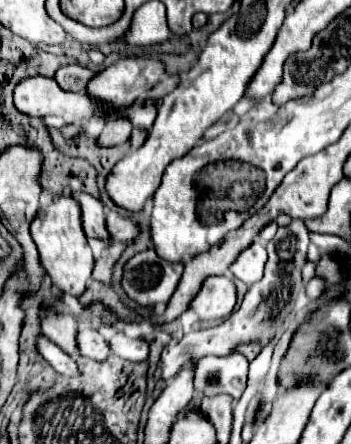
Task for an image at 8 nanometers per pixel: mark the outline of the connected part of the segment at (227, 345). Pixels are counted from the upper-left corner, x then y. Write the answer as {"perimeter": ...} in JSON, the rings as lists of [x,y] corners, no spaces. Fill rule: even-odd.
{"perimeter":[[[293,220],[291,226],[279,228],[275,238],[267,244],[269,260],[265,264],[265,276],[247,290],[239,310],[231,312],[231,316],[227,316],[225,322],[221,322],[219,326],[199,330],[199,332],[189,332],[179,340],[179,344],[167,346],[163,350],[163,354],[161,354],[163,380],[171,381],[176,378],[179,370],[183,366],[187,366],[189,360],[203,358],[207,354],[229,356],[235,352],[235,348],[239,344],[253,344],[253,342],[257,342],[261,346],[269,344],[275,338],[277,330],[287,320],[287,316],[291,314],[297,294],[303,290],[301,270],[307,264],[307,248],[309,248],[309,232],[307,232],[303,220]]]}

